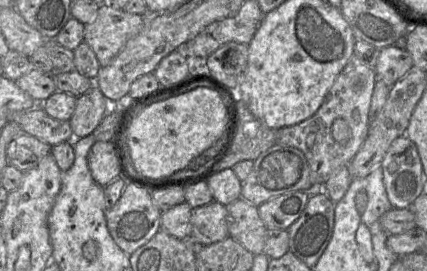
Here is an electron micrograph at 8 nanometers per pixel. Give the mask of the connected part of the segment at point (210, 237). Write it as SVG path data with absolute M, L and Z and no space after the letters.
M212 201L192 208L190 218L192 233L202 244L209 245L229 237L226 206Z

